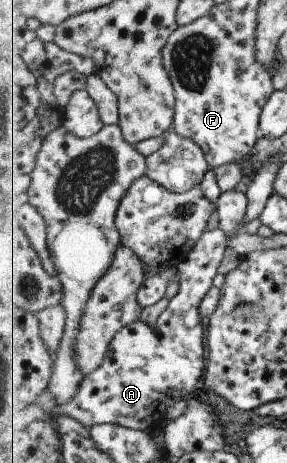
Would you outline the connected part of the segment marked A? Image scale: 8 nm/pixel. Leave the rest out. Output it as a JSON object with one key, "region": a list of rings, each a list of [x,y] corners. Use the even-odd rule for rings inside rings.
{"region":[[[221,227],[203,233],[191,254],[188,254],[185,261],[176,266],[179,291],[162,316],[158,318],[156,326],[137,321],[118,332],[117,337],[110,342],[110,350],[102,366],[85,374],[78,394],[70,402],[57,404],[55,408],[46,410],[42,414],[53,418],[53,421],[60,416],[70,416],[82,422],[86,428],[92,428],[98,424],[114,423],[130,429],[153,432],[160,427],[162,421],[167,419],[169,409],[173,408],[174,404],[181,401],[187,402],[198,380],[204,374],[204,366],[207,366],[208,350],[204,348],[204,324],[202,324],[200,306],[206,294],[209,294],[214,286],[214,278],[224,260],[228,241],[228,234]]]}

